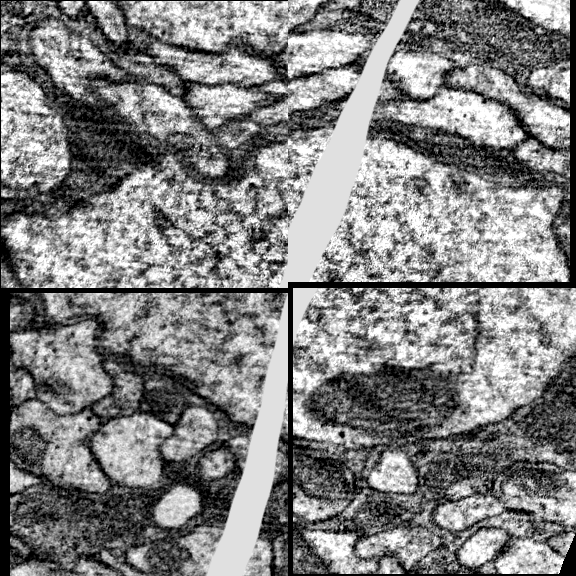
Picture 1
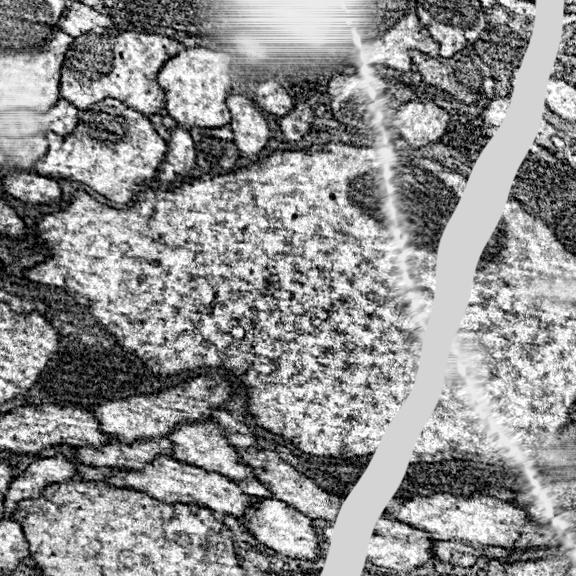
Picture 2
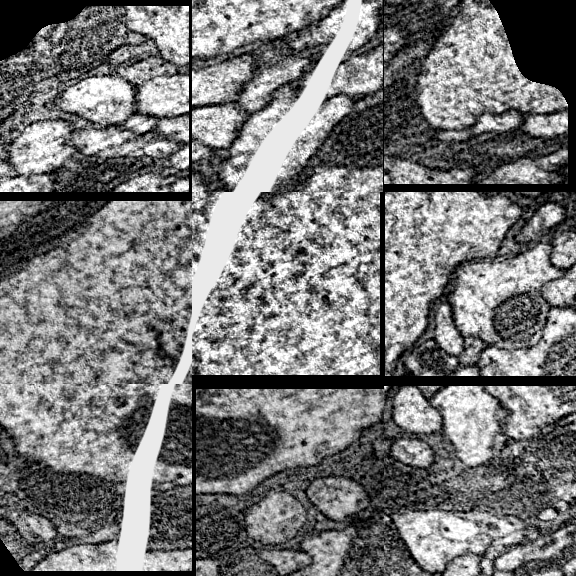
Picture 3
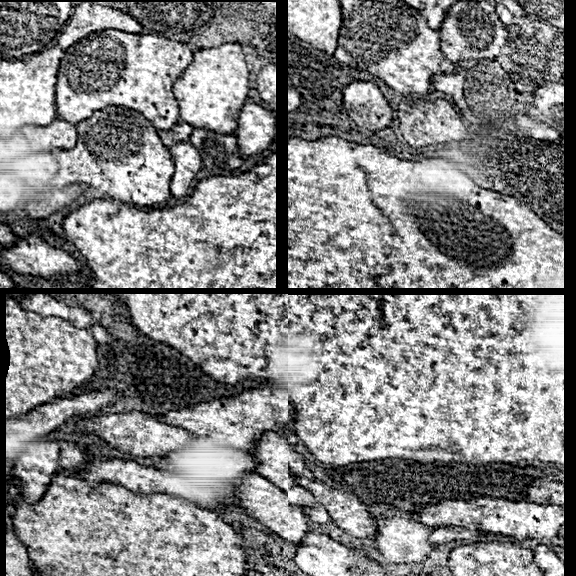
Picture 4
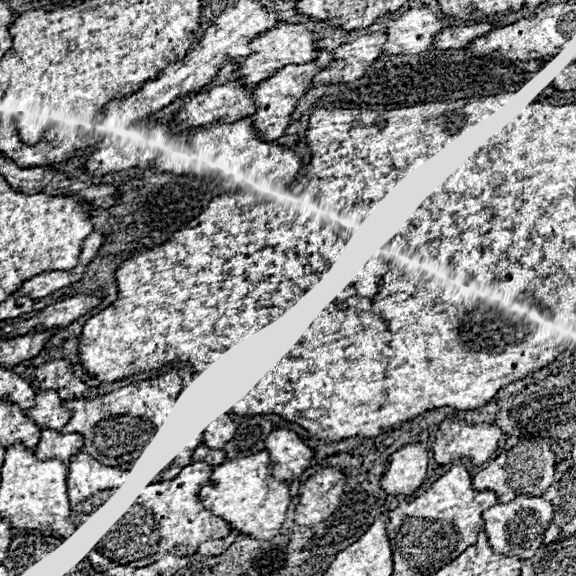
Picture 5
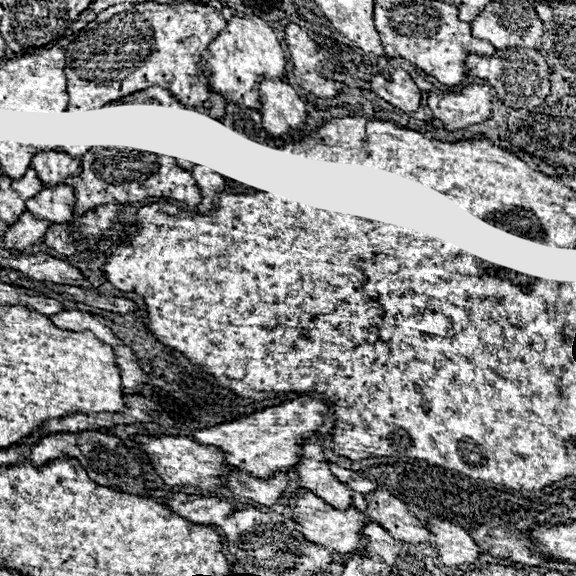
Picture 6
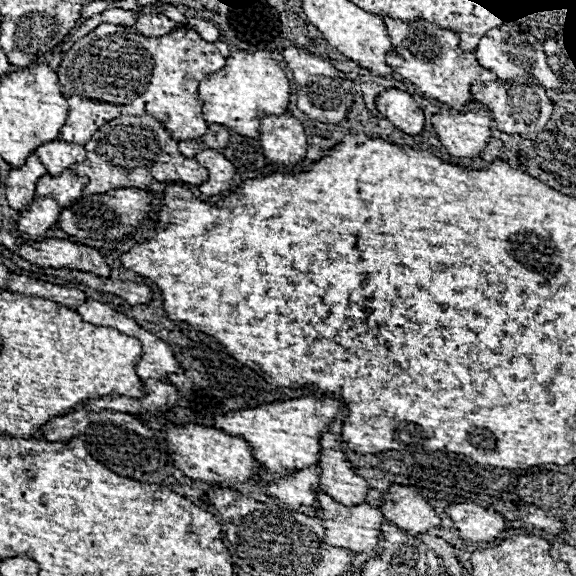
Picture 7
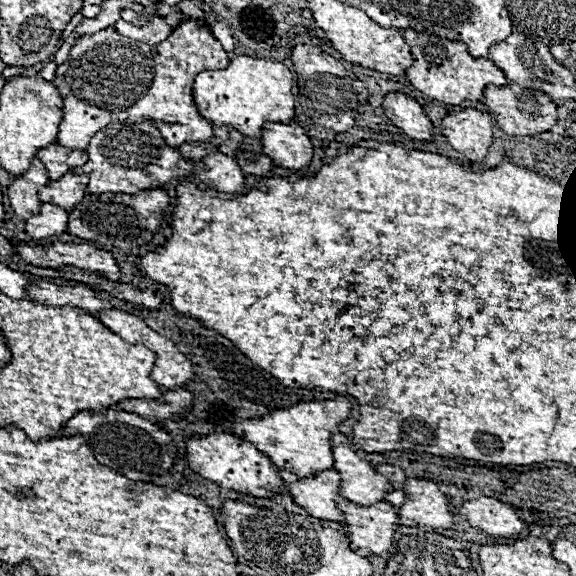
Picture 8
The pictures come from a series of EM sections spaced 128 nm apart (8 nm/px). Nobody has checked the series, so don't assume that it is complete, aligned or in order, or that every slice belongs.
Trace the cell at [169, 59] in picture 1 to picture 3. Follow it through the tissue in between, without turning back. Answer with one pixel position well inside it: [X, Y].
[166, 97]

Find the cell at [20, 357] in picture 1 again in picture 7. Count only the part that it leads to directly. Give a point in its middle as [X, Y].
[129, 152]

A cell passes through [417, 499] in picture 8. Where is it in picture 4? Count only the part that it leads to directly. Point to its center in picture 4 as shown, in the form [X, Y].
[346, 510]

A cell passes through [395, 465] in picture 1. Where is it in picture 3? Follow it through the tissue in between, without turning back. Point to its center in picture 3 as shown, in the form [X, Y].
[275, 518]

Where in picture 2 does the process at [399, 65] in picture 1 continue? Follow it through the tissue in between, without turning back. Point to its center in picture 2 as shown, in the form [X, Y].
[397, 546]

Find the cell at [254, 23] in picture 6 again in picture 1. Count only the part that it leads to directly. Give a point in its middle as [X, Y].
[127, 446]

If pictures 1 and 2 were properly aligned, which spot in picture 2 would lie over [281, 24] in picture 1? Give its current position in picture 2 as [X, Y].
[206, 537]

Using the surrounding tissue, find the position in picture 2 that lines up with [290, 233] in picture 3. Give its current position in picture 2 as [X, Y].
[256, 333]

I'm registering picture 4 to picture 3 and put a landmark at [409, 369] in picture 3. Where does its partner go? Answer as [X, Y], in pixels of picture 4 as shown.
[234, 155]

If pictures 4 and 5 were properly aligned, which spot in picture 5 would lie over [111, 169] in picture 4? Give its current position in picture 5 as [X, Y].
[117, 410]

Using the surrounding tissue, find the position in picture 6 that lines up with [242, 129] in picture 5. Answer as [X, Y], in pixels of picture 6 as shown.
[257, 455]

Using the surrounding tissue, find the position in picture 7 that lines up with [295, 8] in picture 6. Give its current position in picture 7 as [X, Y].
[290, 34]

